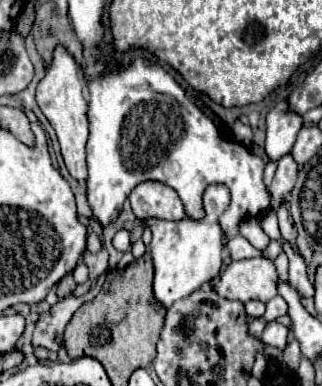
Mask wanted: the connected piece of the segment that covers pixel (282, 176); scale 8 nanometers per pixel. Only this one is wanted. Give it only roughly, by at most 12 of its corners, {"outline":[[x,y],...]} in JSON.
{"outline":[[292,155],[278,161],[270,185],[270,209],[286,203],[294,189],[296,161]]}

